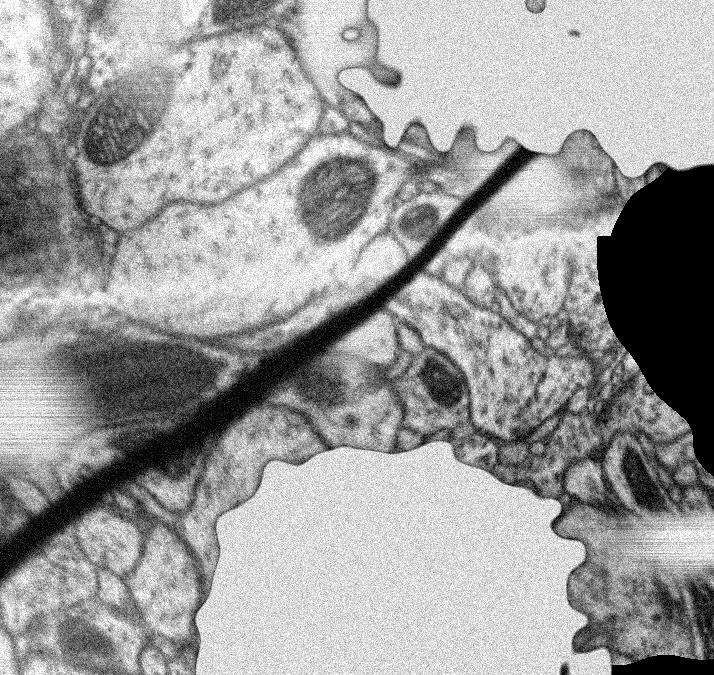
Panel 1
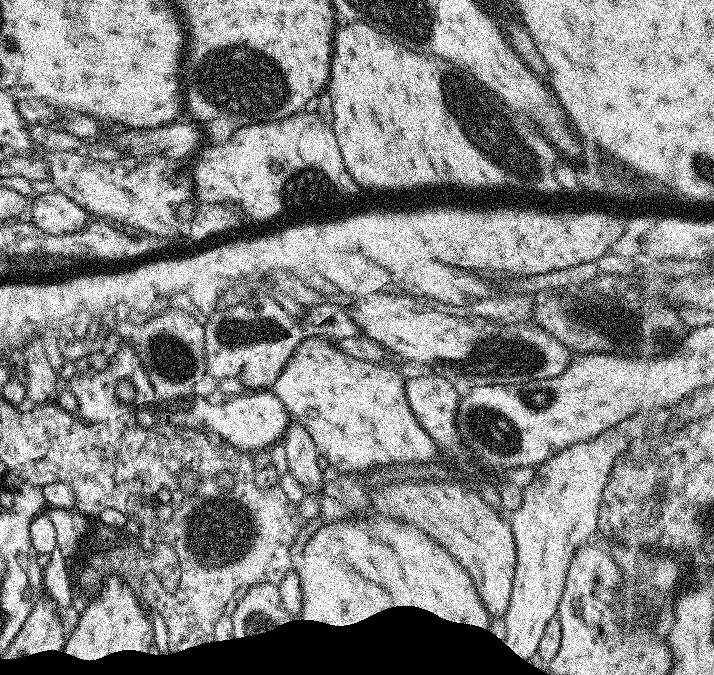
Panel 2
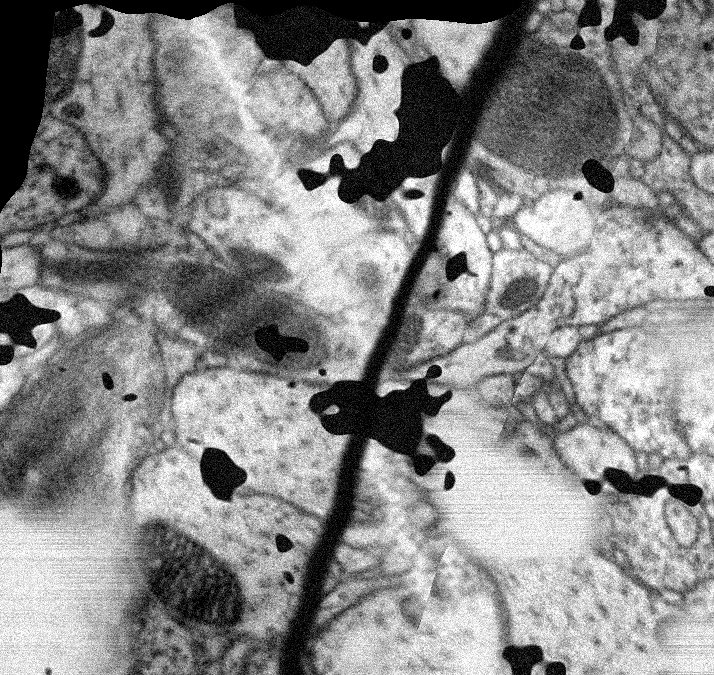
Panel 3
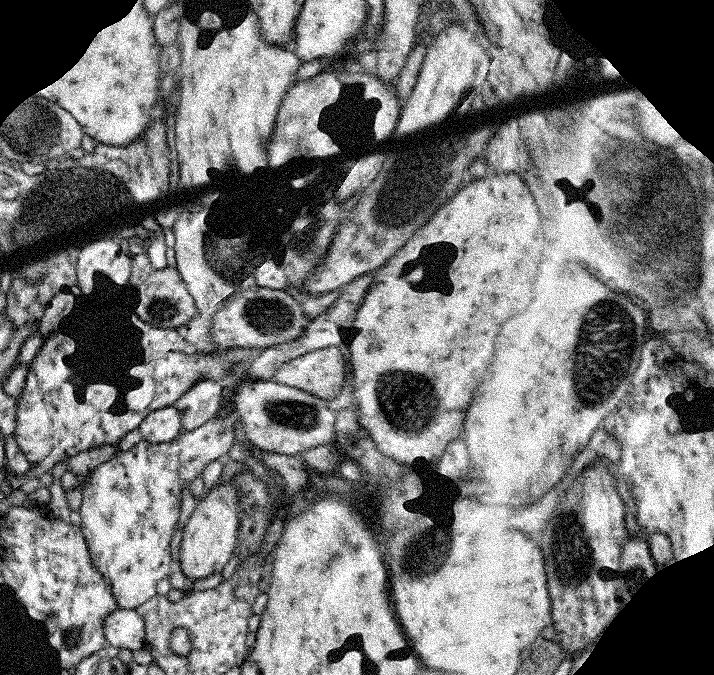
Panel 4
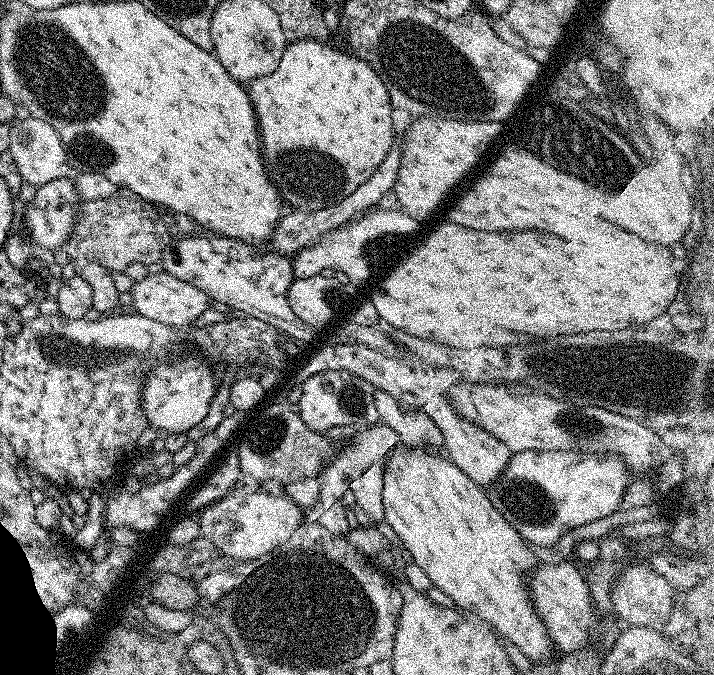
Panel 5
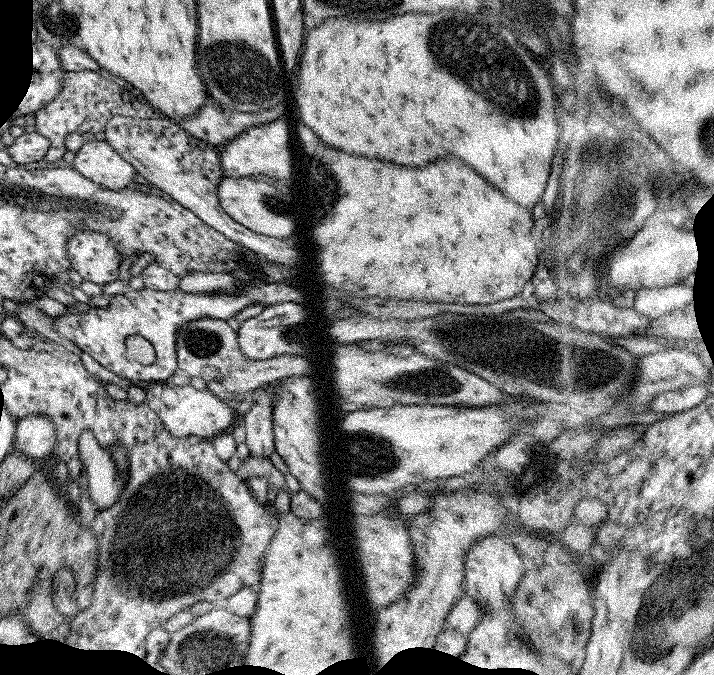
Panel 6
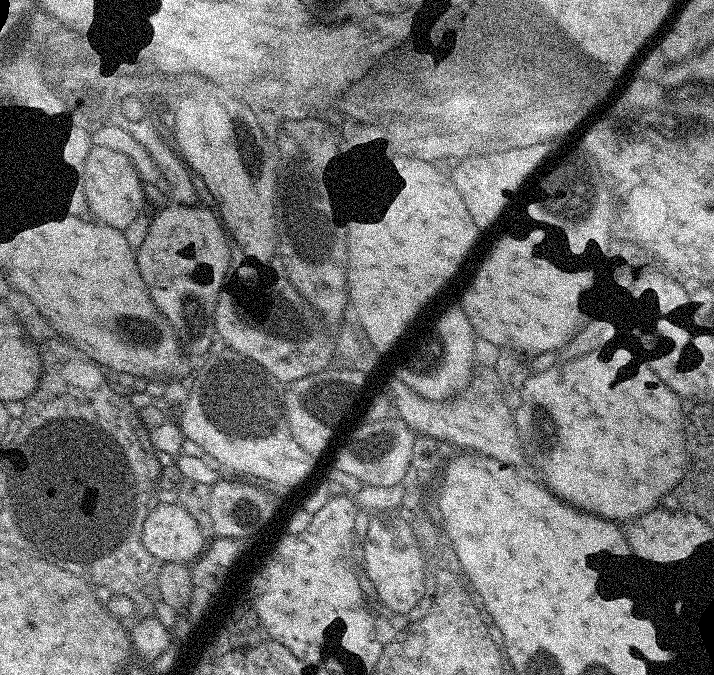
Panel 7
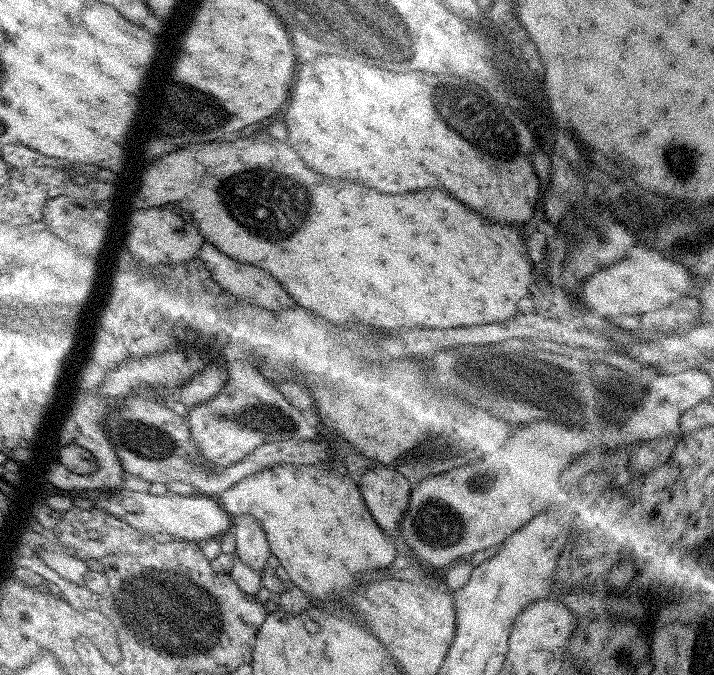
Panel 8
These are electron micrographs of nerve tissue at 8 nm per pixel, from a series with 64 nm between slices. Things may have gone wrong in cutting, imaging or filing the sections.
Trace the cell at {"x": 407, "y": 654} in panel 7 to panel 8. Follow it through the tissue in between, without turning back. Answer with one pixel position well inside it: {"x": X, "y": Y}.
{"x": 19, "y": 200}

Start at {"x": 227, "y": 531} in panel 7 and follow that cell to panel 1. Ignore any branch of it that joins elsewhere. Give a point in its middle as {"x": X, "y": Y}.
{"x": 436, "y": 398}

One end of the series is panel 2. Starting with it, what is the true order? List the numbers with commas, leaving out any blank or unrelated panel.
2, 8, 6, 5, 1, 3, 4, 7

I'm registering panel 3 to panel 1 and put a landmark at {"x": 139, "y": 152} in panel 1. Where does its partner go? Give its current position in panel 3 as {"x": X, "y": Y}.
{"x": 198, "y": 539}

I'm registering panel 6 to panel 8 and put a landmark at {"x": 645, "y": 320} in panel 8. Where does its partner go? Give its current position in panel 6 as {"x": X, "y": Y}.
{"x": 634, "y": 300}

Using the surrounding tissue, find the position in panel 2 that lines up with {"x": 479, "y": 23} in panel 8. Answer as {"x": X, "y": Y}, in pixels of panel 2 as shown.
{"x": 488, "y": 14}

